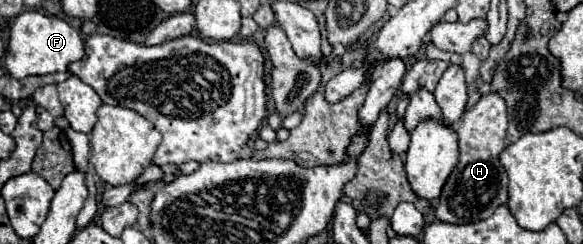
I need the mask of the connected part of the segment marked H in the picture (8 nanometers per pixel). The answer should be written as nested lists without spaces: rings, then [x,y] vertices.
[[[490,92],[478,100],[474,108],[464,112],[462,124],[458,126],[460,138],[460,160],[452,170],[446,186],[442,188],[440,202],[436,206],[436,218],[448,224],[470,224],[486,220],[494,210],[508,202],[508,178],[498,160],[500,152],[506,148],[506,128],[508,128],[508,108],[500,94]]]

